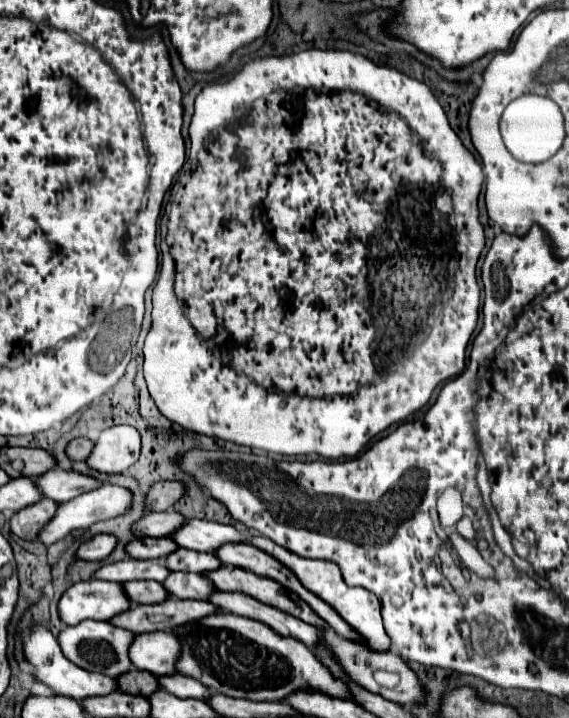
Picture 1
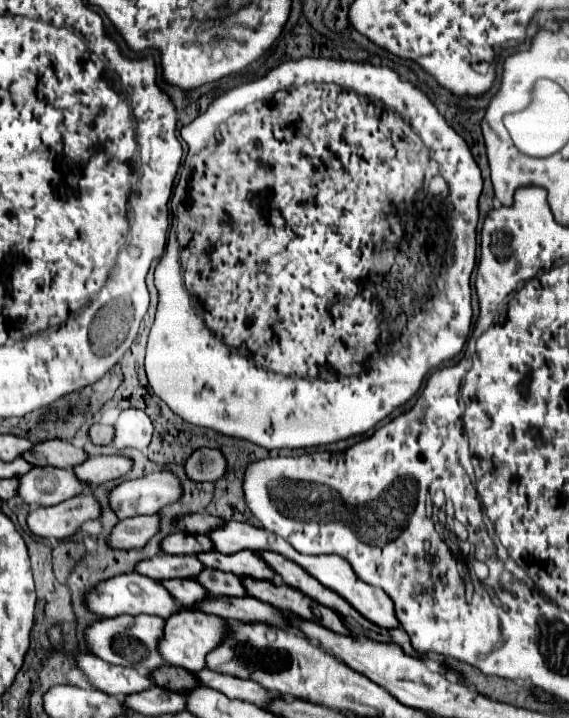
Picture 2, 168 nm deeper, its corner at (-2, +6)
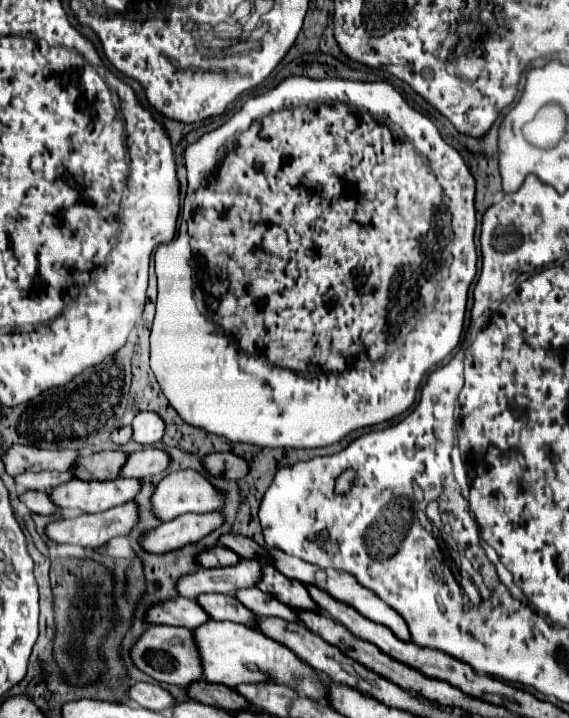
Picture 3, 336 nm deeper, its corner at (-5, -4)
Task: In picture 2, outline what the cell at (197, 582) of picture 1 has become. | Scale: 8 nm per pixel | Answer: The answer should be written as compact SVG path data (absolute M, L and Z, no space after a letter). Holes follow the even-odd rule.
M204 569L196 577L214 597L244 597L246 589L242 585L242 579L234 573L226 573L220 569Z

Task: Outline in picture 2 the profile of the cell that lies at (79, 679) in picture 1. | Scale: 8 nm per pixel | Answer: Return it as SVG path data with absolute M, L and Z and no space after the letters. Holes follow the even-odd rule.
M76 653L74 663L80 671L86 673L86 677L92 681L96 689L110 695L126 697L126 695L140 693L142 689L150 687L150 677L140 675L136 669L108 665L106 661L100 661L94 655Z

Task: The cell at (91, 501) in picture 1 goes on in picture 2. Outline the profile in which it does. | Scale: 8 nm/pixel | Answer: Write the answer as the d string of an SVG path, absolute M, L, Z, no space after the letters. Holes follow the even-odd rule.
M156 471L146 477L124 481L110 491L110 505L118 519L154 515L184 495L180 479L172 471Z

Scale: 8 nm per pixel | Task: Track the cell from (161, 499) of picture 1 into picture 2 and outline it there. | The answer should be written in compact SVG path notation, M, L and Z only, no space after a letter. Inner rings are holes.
M196 449L186 461L186 473L194 481L218 481L226 473L226 459L220 449Z

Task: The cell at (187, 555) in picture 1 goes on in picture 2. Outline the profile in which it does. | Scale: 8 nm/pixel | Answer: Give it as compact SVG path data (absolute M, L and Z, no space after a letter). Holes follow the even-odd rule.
M212 551L212 553L200 553L198 559L206 567L230 571L230 573L236 573L238 577L252 577L252 579L266 579L266 581L274 581L276 577L274 569L260 555L252 551L242 551L234 555L222 555Z

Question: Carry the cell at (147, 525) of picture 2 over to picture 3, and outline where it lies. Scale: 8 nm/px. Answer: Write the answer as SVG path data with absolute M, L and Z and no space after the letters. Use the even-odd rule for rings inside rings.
M219 513L179 515L173 521L161 523L159 527L145 531L139 537L139 545L147 553L167 553L205 537L213 529L221 527L221 523L223 523L223 517Z

